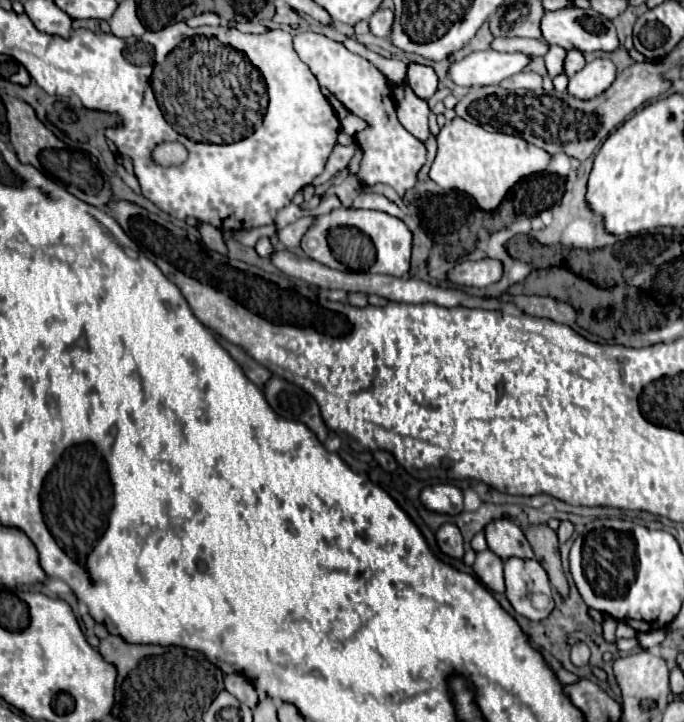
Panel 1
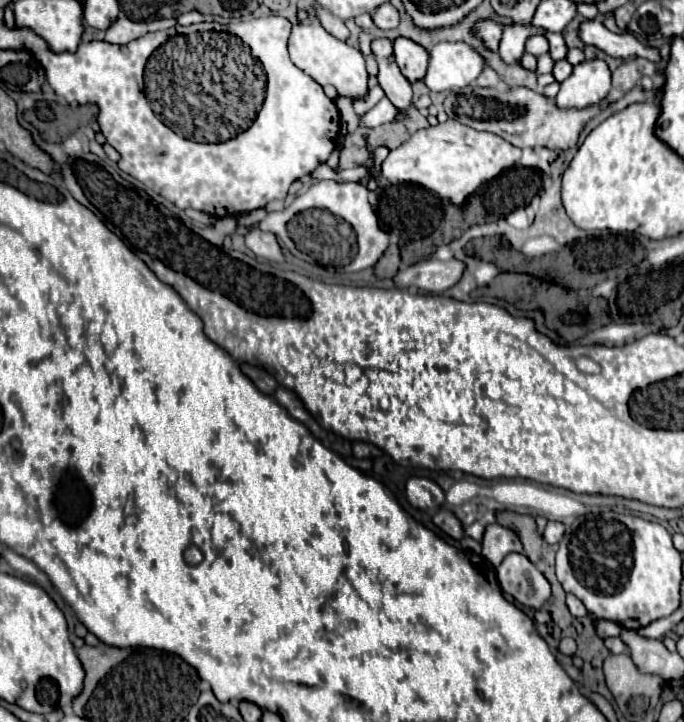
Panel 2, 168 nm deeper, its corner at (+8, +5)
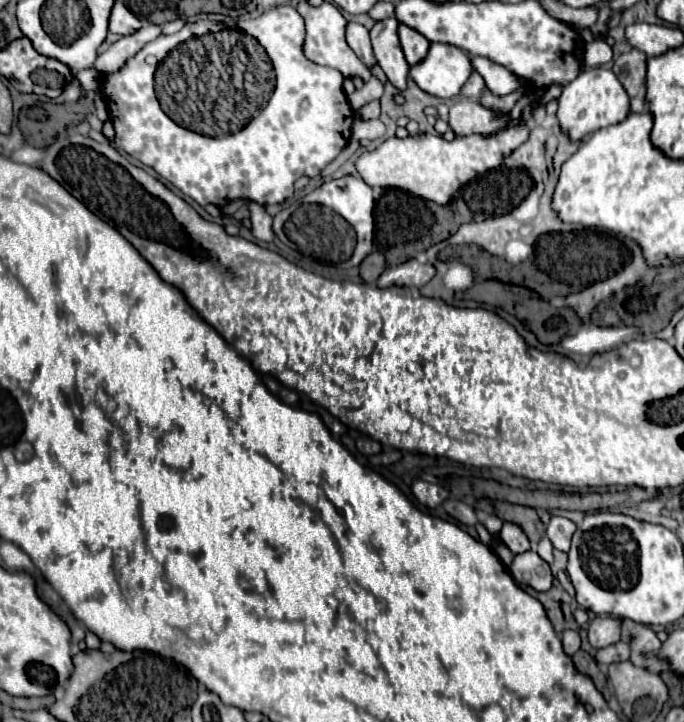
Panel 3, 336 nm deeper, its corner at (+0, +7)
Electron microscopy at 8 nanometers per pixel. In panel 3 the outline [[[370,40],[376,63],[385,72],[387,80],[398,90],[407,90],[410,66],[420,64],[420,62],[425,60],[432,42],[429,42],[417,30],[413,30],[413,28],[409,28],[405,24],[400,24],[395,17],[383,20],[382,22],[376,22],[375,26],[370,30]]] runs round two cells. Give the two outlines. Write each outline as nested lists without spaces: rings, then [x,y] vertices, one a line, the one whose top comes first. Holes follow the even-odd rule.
[[[395,17],[376,22],[370,30],[372,50],[387,80],[400,91],[407,90],[410,65],[401,49],[398,29],[400,23]]]
[[[400,24],[398,36],[405,59],[407,59],[410,66],[420,64],[420,62],[425,60],[432,42],[429,42],[429,40],[427,40],[425,36],[422,36],[422,34],[419,34],[417,30],[413,30],[413,28],[405,26],[405,24]]]

